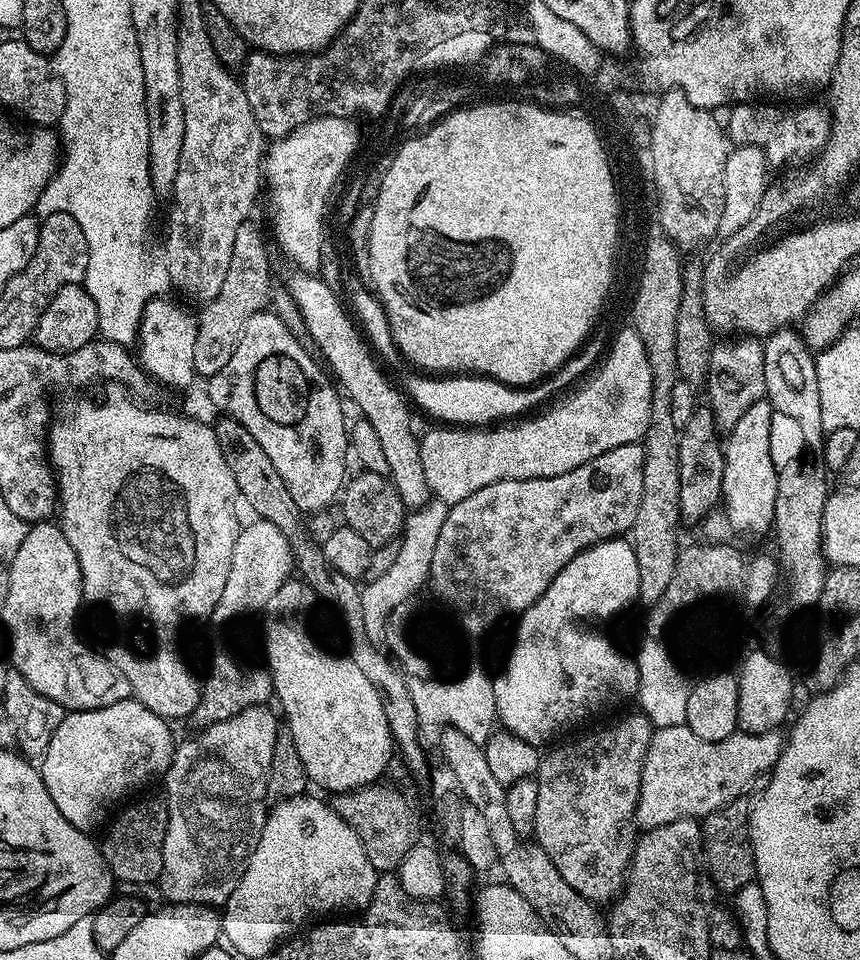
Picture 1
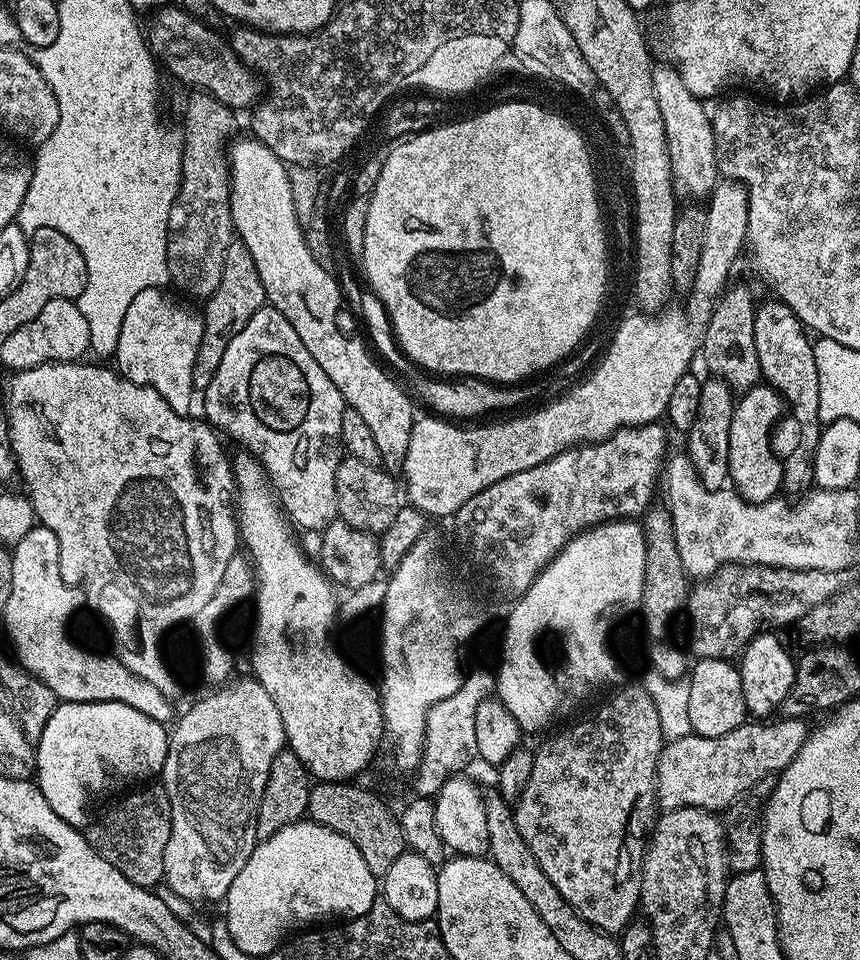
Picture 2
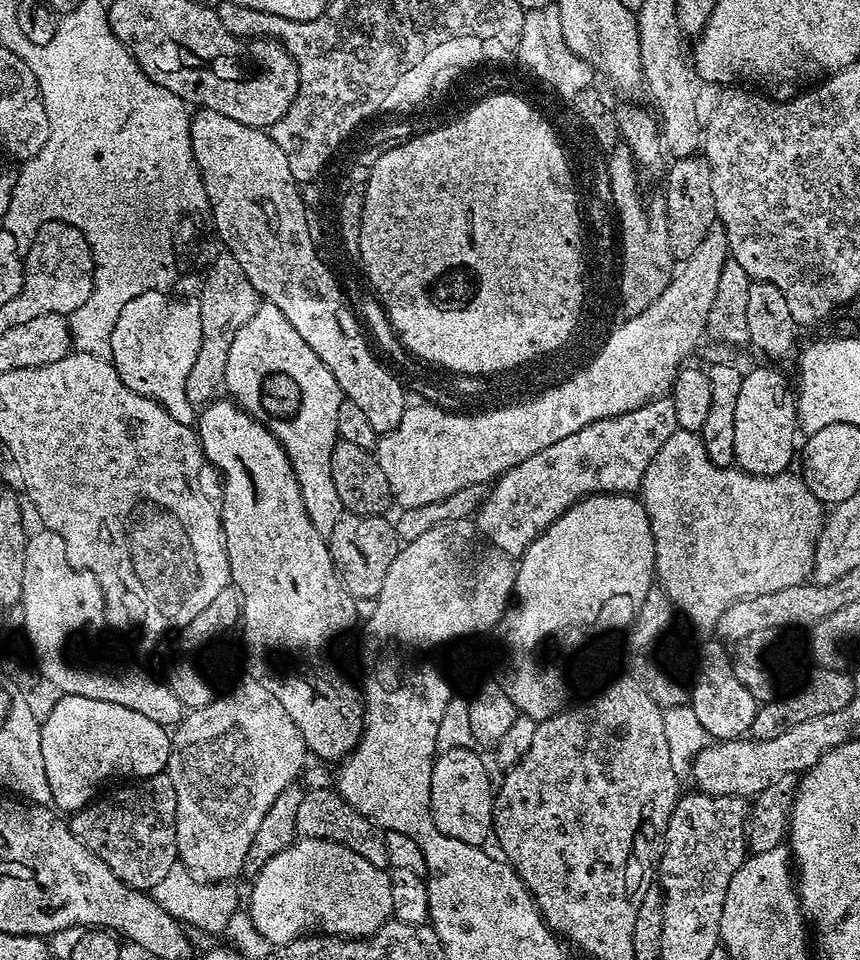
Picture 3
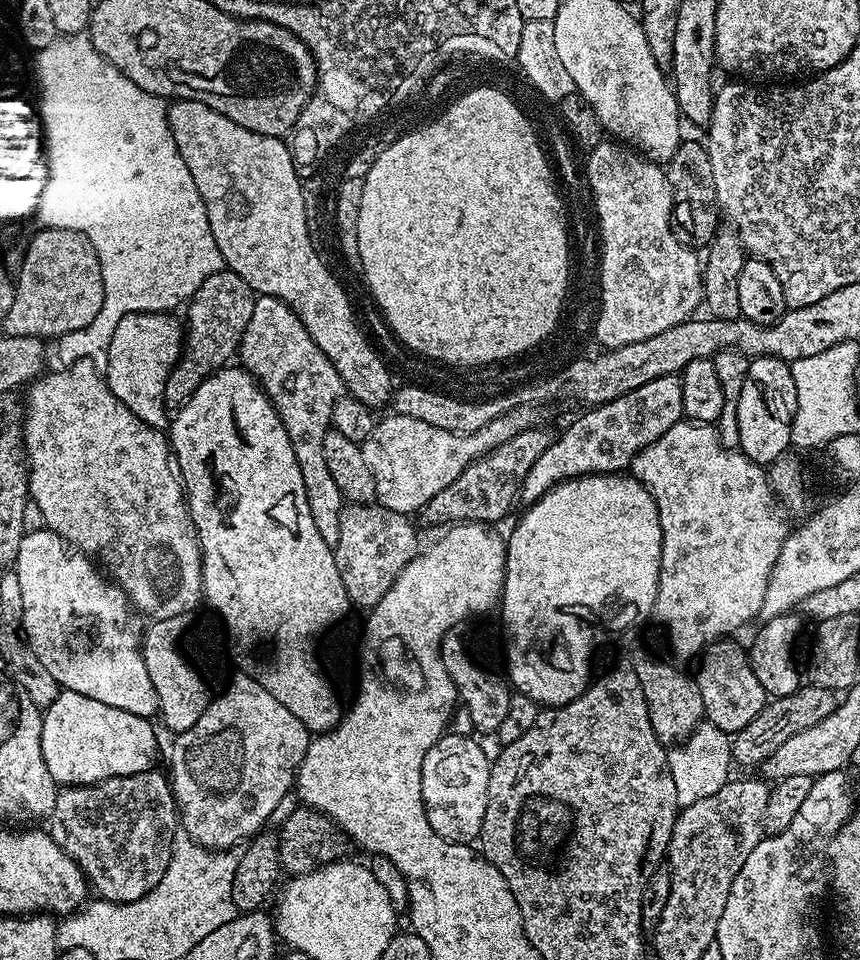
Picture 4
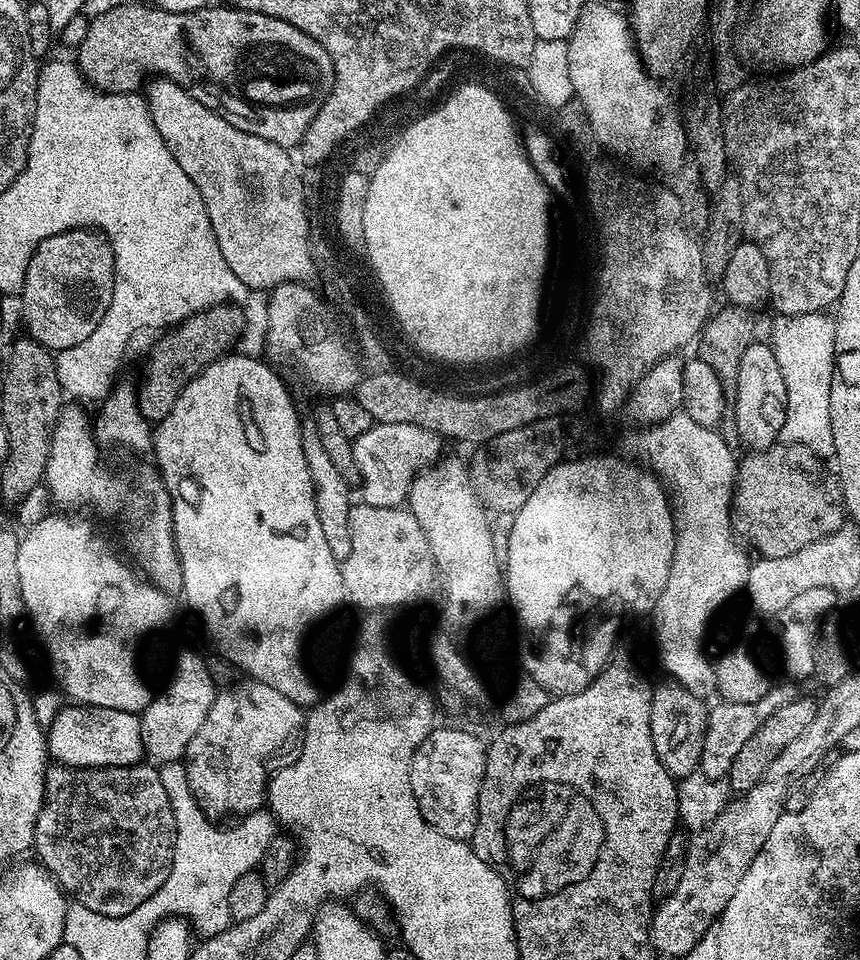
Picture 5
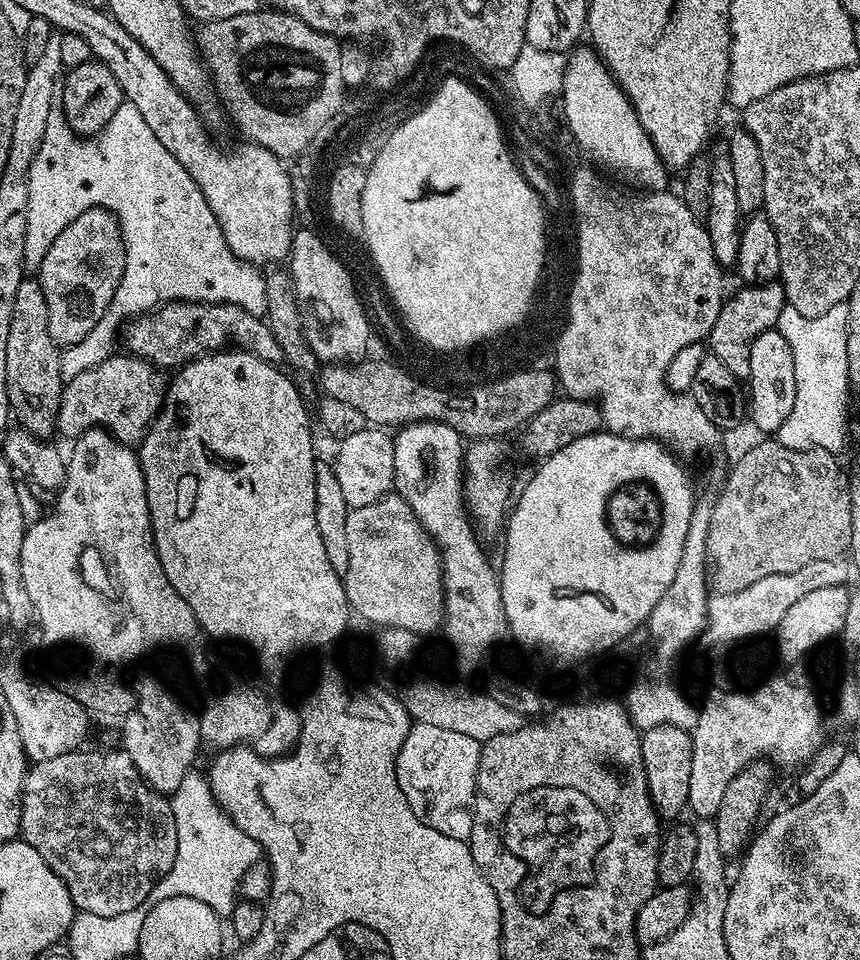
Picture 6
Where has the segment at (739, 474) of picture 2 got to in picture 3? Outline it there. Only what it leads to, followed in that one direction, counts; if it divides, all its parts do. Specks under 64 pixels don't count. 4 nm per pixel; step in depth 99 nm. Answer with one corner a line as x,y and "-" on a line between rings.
756,368
753,372
750,370
744,372
744,381
742,382
742,390
738,390
738,406
734,409
734,454
736,455
734,464
735,467
741,468
744,472
749,472
750,474
754,474
755,476
776,476
779,472
789,471
793,467
792,465
792,451
796,448
796,436
798,437
798,421
796,419
796,392
794,391
793,385
792,388
788,385
788,380
783,376
782,373
779,372
776,368

